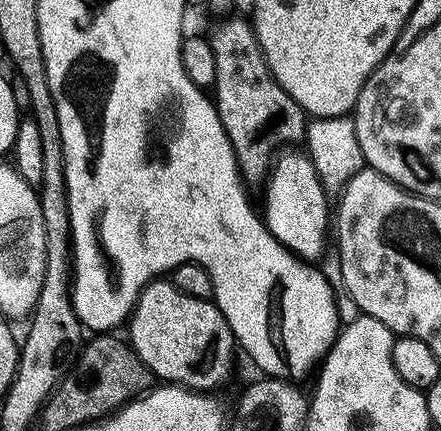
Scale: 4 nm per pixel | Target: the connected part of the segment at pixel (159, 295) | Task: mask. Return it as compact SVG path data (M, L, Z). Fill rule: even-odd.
M166 278L150 281L142 289L138 300L134 304L134 310L128 321L128 343L134 349L134 353L154 371L159 381L169 382L174 386L193 388L203 394L211 390L218 390L222 383L230 376L234 368L234 350L236 341L224 314L218 309L213 299L190 297Z

